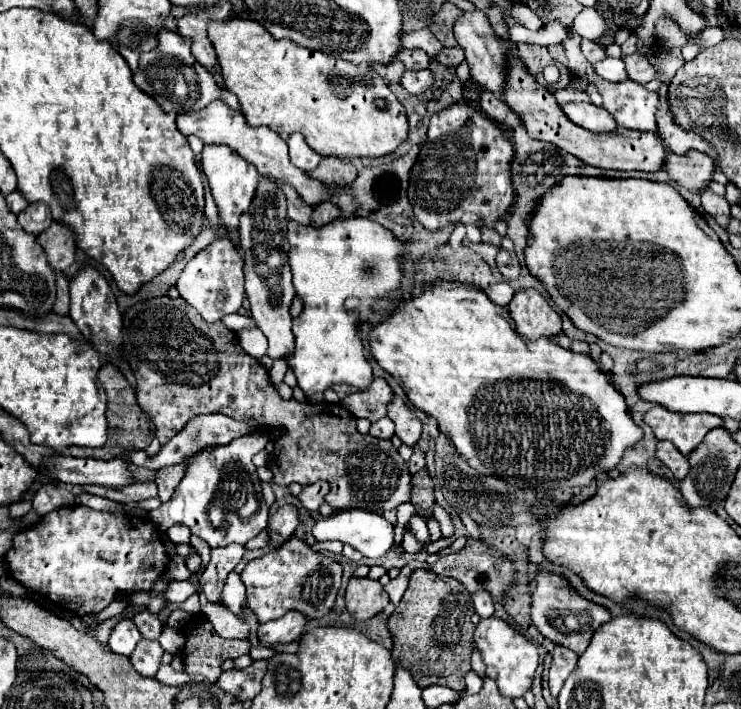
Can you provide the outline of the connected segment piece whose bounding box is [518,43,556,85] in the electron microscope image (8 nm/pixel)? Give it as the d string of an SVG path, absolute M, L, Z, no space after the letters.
M518 43L518 51L520 51L520 57L522 61L526 63L528 71L538 79L540 85L548 85L542 77L542 69L546 65L556 65L556 61L550 57L548 49L542 47L542 45L528 45L528 43Z

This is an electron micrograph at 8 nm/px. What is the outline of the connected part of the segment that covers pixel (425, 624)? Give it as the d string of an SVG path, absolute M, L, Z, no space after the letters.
M416 569L400 605L386 621L394 639L394 663L402 661L420 689L446 685L456 691L466 691L464 677L470 671L470 655L474 651L472 615L474 607L470 603L470 593L458 581Z

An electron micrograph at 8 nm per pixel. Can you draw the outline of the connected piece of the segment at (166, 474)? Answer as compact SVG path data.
M182 462L172 465L172 467L166 467L166 469L160 469L156 473L156 485L158 485L158 495L160 495L162 503L166 503L172 497L176 485L184 477L184 471L186 471L185 462Z

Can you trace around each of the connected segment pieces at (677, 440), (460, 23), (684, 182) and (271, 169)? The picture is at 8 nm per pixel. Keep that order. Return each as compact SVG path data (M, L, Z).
M660 405L644 413L644 423L654 431L656 439L672 441L682 455L696 449L708 431L724 425L720 417L710 413L674 413Z
M478 9L462 11L462 15L454 21L454 37L458 41L458 47L462 47L466 53L466 61L470 65L470 73L472 73L474 81L478 81L482 87L486 87L488 91L492 91L496 97L502 99L502 91L506 85L504 83L504 67L506 67L508 43L494 35L494 31L490 29L488 17L484 17L484 13Z
M690 151L688 155L682 155L682 157L668 153L666 171L678 185L686 187L690 193L700 195L712 181L714 161L710 161L710 157L698 151Z
M212 101L208 107L200 109L200 111L190 111L190 113L178 115L176 117L176 127L186 137L188 135L196 135L204 143L228 145L234 151L238 151L238 155L242 155L242 159L246 159L248 163L252 163L262 177L282 179L282 181L290 183L298 191L298 195L302 197L302 201L306 201L308 205L316 205L320 201L332 199L332 195L328 193L326 185L322 185L322 183L306 177L304 171L296 169L290 163L290 159L288 159L288 145L280 139L278 133L274 133L268 127L250 127L250 125L246 125L244 115L240 111L232 111L224 101Z

